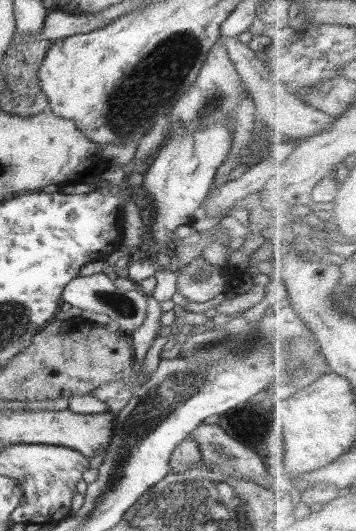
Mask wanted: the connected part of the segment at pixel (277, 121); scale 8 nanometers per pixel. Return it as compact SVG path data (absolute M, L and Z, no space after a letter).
M219 36L218 40L225 45L229 59L233 61L248 94L251 95L251 99L255 103L253 112L259 112L263 116L263 120L267 120L267 126L270 130L275 130L275 132L282 130L288 136L288 139L302 141L321 134L323 130L331 128L337 122L338 116L319 110L303 100L301 96L293 94L283 78L279 82L269 78L269 70L265 66L260 53L251 50L248 44L243 44L243 42L239 42L239 39L229 36Z

